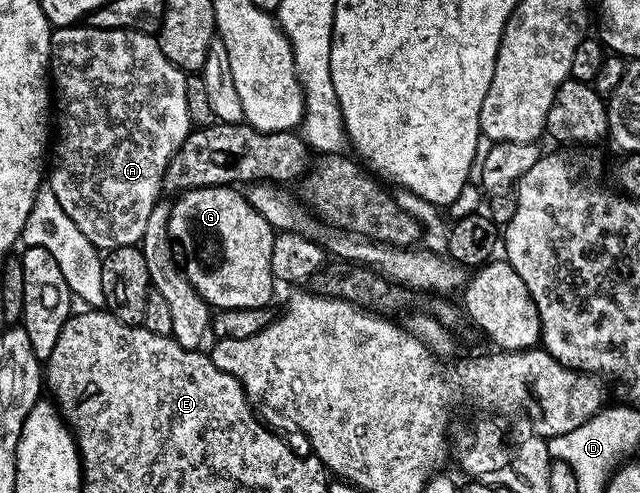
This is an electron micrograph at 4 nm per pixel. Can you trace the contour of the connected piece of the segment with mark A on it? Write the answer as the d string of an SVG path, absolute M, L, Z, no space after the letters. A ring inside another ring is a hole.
M73 24L52 31L50 82L54 87L54 145L50 150L50 183L66 214L74 220L82 234L101 251L135 246L144 237L146 220L150 220L150 212L154 212L157 202L162 198L166 168L174 152L178 152L178 148L188 139L190 133L185 77L185 71L179 70L174 63L166 60L159 41L153 35L143 34L140 30L103 30L97 26Z

